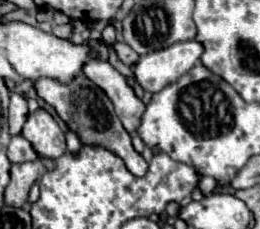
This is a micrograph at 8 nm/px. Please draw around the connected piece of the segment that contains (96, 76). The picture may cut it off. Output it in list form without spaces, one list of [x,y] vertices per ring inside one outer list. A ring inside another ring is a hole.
[[[90,60],[86,64],[84,74],[106,92],[106,96],[112,100],[116,108],[116,116],[124,124],[124,128],[134,134],[140,126],[140,118],[146,110],[144,102],[134,94],[132,86],[126,82],[126,78],[110,66],[110,62],[104,60]]]

